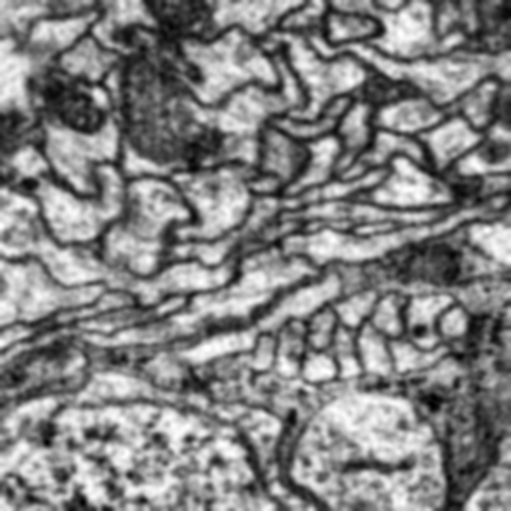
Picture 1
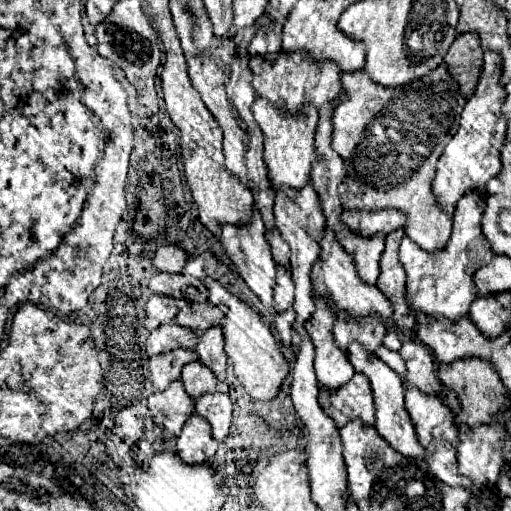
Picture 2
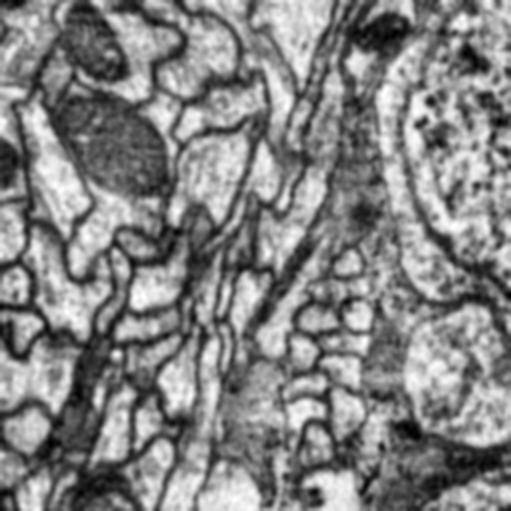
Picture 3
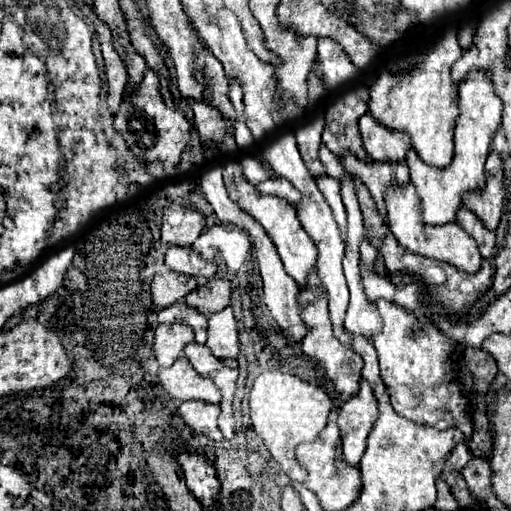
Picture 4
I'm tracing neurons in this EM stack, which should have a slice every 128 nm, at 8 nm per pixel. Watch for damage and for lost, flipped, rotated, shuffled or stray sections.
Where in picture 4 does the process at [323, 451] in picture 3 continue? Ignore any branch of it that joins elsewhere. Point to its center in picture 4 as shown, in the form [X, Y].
[203, 417]

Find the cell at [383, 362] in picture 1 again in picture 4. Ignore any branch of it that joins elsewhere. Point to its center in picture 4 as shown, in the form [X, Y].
[170, 340]

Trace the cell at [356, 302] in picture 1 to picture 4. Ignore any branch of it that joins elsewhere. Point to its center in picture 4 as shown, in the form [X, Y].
[223, 327]

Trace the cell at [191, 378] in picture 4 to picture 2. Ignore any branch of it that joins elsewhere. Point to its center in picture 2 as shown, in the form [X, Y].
[170, 409]

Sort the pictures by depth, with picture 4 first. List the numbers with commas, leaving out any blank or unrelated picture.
4, 2, 3, 1

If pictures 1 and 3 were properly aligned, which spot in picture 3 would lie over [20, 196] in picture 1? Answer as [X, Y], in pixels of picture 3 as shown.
[202, 18]

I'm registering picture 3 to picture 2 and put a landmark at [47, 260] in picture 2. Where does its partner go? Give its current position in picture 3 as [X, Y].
[463, 260]

